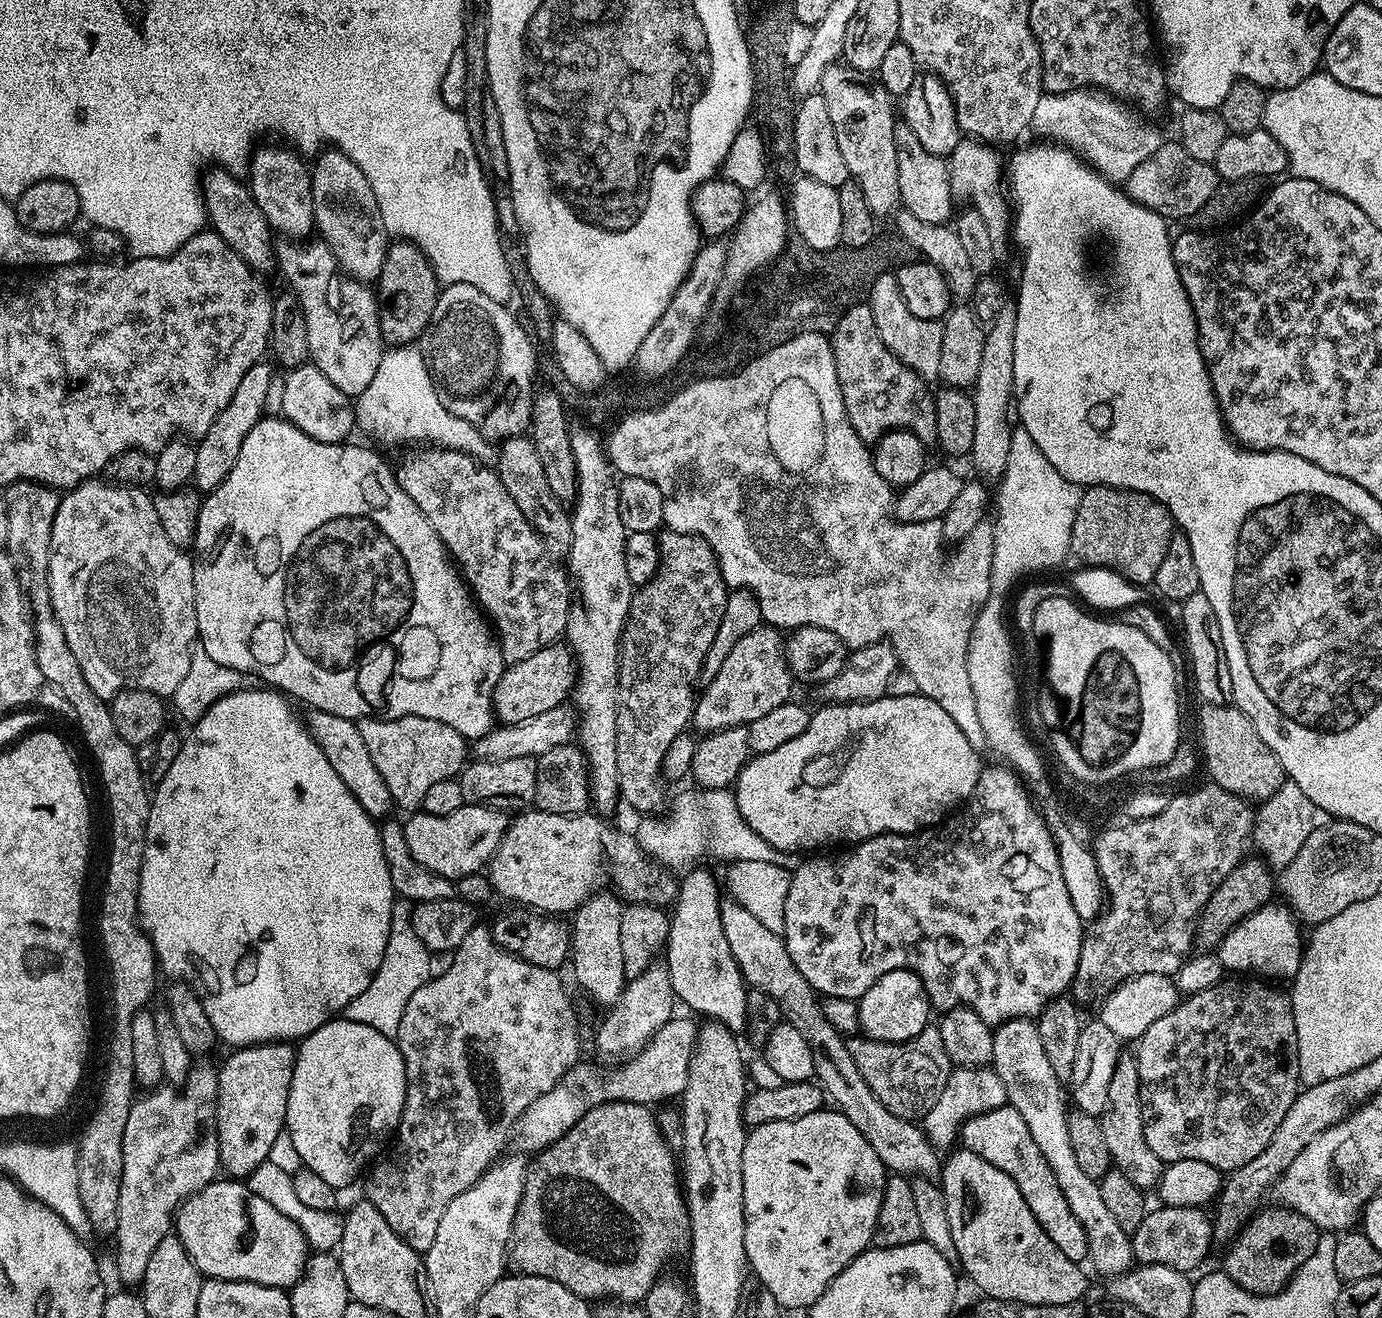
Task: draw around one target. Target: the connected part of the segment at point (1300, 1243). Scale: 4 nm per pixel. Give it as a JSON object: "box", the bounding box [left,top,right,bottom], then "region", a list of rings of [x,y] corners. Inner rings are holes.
{"box":[1222,1207,1321,1292],"region":[[[1261,1207],[1255,1213],[1257,1216],[1253,1215],[1236,1233],[1236,1239],[1227,1245],[1228,1253],[1224,1256],[1222,1270],[1248,1292],[1279,1292],[1302,1266],[1302,1262],[1314,1254],[1314,1246],[1321,1235],[1310,1218],[1300,1216],[1293,1208],[1275,1207]]]}

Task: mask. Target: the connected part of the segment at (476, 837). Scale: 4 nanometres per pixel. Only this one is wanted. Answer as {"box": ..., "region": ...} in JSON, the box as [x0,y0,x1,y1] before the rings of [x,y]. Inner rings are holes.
{"box":[403,802,509,882],"region":[[[467,802],[451,814],[430,814],[416,810],[409,816],[412,817],[405,819],[403,825],[410,854],[414,854],[414,858],[418,858],[426,870],[434,870],[434,874],[442,874],[453,882],[461,880],[466,874],[481,871],[499,850],[509,826],[503,811]]]}

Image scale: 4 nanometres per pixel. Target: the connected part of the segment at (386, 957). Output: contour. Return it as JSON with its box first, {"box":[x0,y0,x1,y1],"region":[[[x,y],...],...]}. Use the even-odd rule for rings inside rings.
{"box":[342,898,434,1038],"region":[[[400,898],[392,905],[392,925],[390,938],[386,942],[386,950],[382,954],[382,966],[374,974],[370,986],[358,994],[347,1004],[342,1013],[343,1019],[362,1022],[362,1026],[371,1026],[378,1034],[386,1034],[393,1038],[398,1034],[398,1026],[402,1022],[402,1014],[406,1014],[406,1002],[427,980],[434,975],[432,969],[433,953],[418,938],[412,925],[412,908],[409,901]]]}

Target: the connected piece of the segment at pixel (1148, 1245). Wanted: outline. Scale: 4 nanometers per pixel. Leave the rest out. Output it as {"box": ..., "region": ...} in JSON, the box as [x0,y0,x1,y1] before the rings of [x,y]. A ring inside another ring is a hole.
{"box":[1130,1206,1214,1273],"region":[[[1156,1206],[1156,1209],[1145,1211],[1142,1218],[1142,1226],[1134,1230],[1130,1235],[1132,1238],[1132,1255],[1140,1264],[1161,1264],[1179,1272],[1191,1273],[1208,1256],[1208,1250],[1214,1246],[1212,1238],[1213,1217],[1204,1213],[1203,1207],[1187,1208],[1186,1206]]]}

